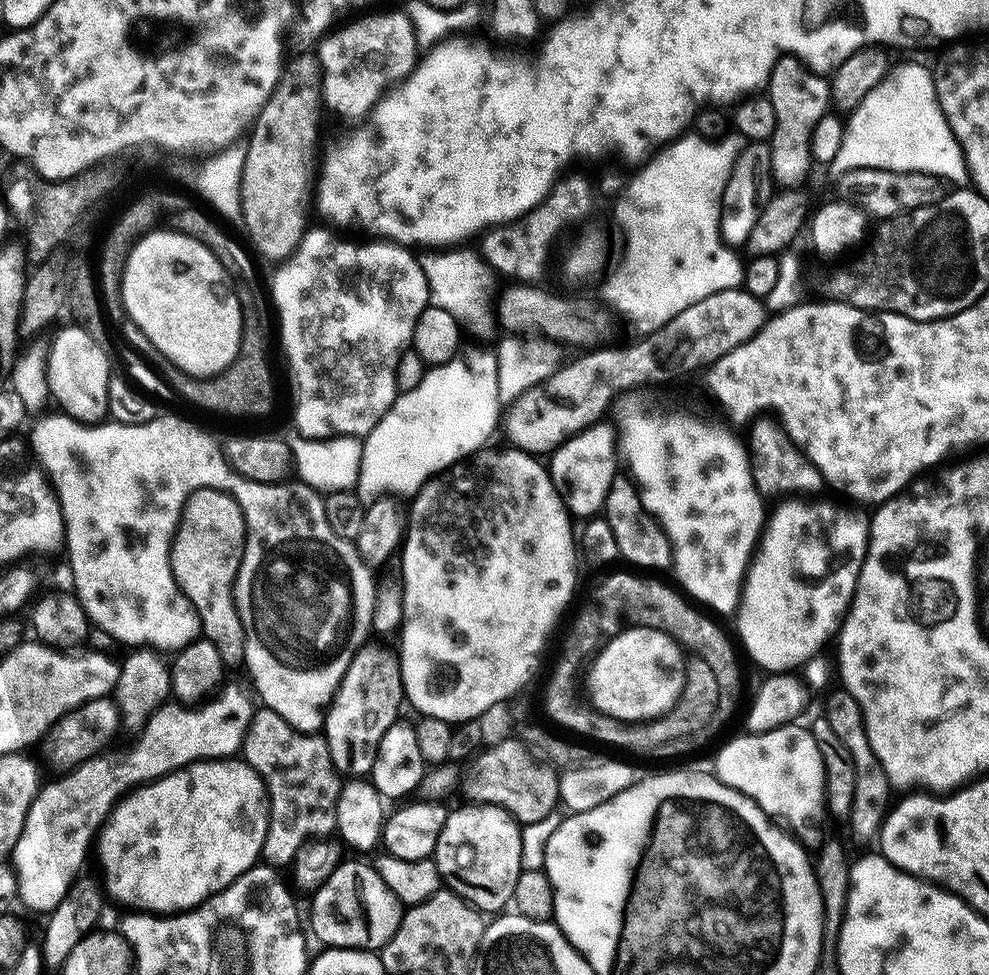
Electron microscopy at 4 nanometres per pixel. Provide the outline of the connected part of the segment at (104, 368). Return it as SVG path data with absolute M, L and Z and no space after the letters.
M69 326L64 328L56 337L50 340L48 350L48 390L51 399L56 399L60 403L59 411L65 416L73 416L82 424L98 424L108 416L108 356L104 353L102 343L91 336L86 330Z

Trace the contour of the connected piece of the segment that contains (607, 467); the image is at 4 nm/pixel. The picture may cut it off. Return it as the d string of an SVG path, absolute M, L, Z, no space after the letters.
M597 422L585 432L579 432L577 436L571 436L566 443L561 444L551 453L550 460L552 480L564 497L569 513L576 518L595 517L603 509L610 482L618 472L618 444L614 439L613 429L609 425L607 428L604 422Z

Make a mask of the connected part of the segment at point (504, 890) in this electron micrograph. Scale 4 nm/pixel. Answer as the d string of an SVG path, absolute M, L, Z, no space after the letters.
M471 802L463 806L449 811L442 834L438 834L434 859L447 891L458 894L481 913L496 914L511 905L514 886L522 871L522 828L504 808Z

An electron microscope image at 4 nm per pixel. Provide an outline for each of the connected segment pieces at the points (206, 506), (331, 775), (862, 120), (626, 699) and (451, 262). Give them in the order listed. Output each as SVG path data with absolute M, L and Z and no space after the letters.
M199 488L186 498L184 509L180 512L180 520L176 523L176 532L172 536L172 548L168 551L172 577L182 590L182 594L186 594L186 598L194 606L200 619L203 639L209 640L214 650L218 650L218 658L222 658L225 669L228 670L241 667L246 654L244 627L238 618L234 599L236 575L244 553L244 534L244 515L236 499L213 488Z
M260 706L252 713L250 726L244 732L242 759L262 778L268 791L268 829L260 851L263 863L277 869L291 865L298 848L313 838L328 838L336 832L336 803L342 783L341 773L336 771L330 758L327 739L315 732L299 732L290 726L274 710Z
M900 64L893 67L888 71L874 87L866 94L866 98L862 98L862 102L853 112L847 117L846 123L843 125L844 137L841 140L841 148L837 152L837 156L834 161L834 168L837 173L849 172L852 168L885 168L891 172L921 172L922 174L930 174L931 176L940 177L941 181L952 183L952 186L964 186L969 183L970 177L968 174L968 167L964 161L960 164L960 161L964 159L962 150L956 152L956 147L960 145L954 138L954 134L950 130L950 126L946 122L946 118L940 112L940 103L936 97L936 86L934 83L934 76L931 71L928 72L920 64Z
M628 626L596 653L587 678L592 707L618 721L647 722L664 716L678 702L686 683L686 656L664 632Z
M460 246L455 250L438 250L433 254L421 255L419 262L426 274L431 307L446 310L446 314L451 314L467 335L488 340L498 331L498 276L479 251L467 252L466 249Z

